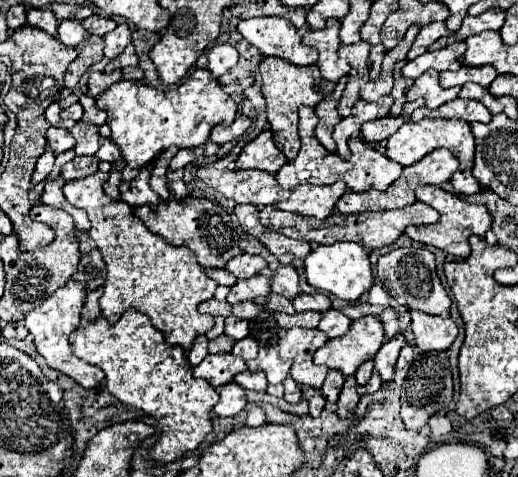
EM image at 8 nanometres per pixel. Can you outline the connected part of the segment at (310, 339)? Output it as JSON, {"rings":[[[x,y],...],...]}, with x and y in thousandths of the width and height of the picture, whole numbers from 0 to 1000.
{"rings":[[[560,688],[541,713],[541,746],[564,755],[560,788],[575,805],[595,805],[618,818],[633,771],[610,767],[602,759],[602,742],[625,725],[633,704],[614,688]]]}

